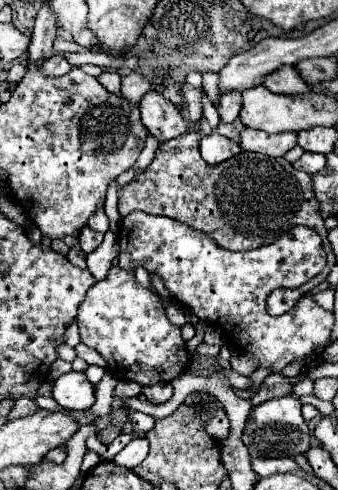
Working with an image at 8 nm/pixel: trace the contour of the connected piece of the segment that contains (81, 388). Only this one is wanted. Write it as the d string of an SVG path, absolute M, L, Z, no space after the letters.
M68 372L54 384L52 398L68 410L88 410L96 402L96 388L84 372Z

